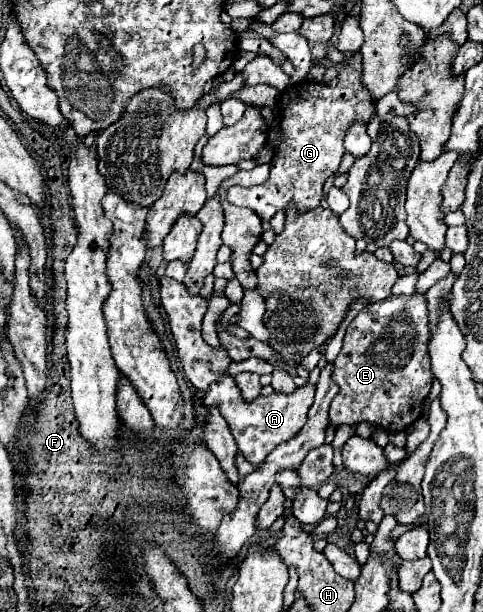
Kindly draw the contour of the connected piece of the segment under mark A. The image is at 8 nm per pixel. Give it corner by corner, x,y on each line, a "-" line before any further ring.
226,375
213,382
205,393
204,404
206,406
217,407
228,425
230,431
236,439
238,451
252,463
260,465
270,451
274,451
280,443
296,437
300,433
300,427
304,427
308,409
314,401
314,385
302,385
294,393
284,395
284,393
270,393
266,397
256,397
254,401
244,401
240,395
240,389
236,387
234,379

